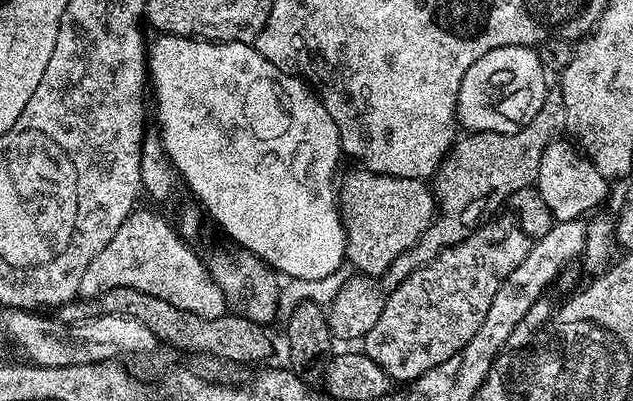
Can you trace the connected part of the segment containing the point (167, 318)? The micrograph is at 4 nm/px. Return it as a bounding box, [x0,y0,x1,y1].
[55,287,273,361]

